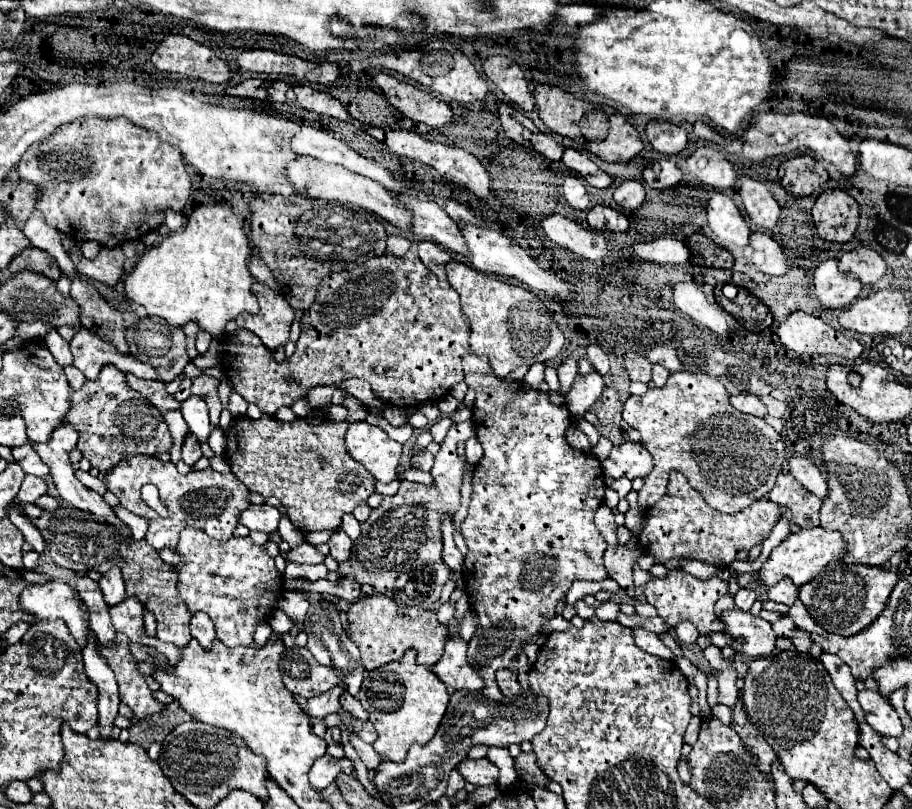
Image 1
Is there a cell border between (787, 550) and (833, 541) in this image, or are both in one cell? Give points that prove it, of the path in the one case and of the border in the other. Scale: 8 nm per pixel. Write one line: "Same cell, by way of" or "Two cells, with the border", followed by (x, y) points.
Same cell, by way of (792, 556)

